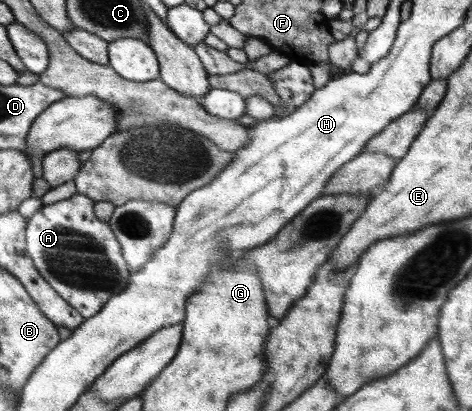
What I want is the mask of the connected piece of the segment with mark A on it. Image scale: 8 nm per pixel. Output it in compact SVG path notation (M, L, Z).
M77 194L72 196L71 199L62 200L60 203L43 205L42 209L38 209L30 218L27 218L27 252L31 255L32 260L35 263L35 267L38 269L40 276L44 277L44 280L48 281L48 284L55 288L55 291L59 293L64 300L68 301L75 309L77 309L85 318L94 316L97 312L100 312L107 304L107 300L114 295L119 295L130 282L130 269L127 267L127 261L123 257L122 245L119 243L118 238L115 236L114 230L110 227L107 221L101 221L99 217L95 215L95 202L88 196Z

